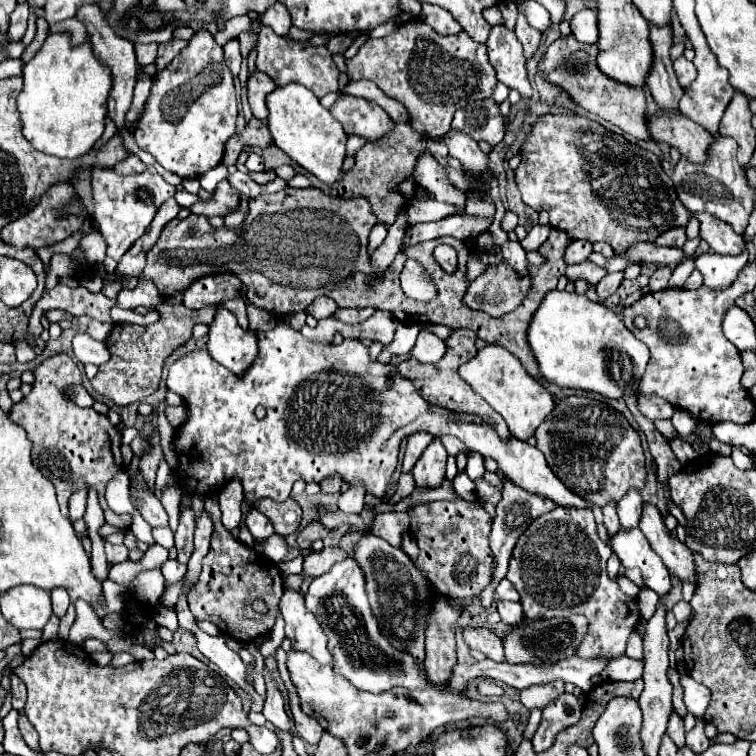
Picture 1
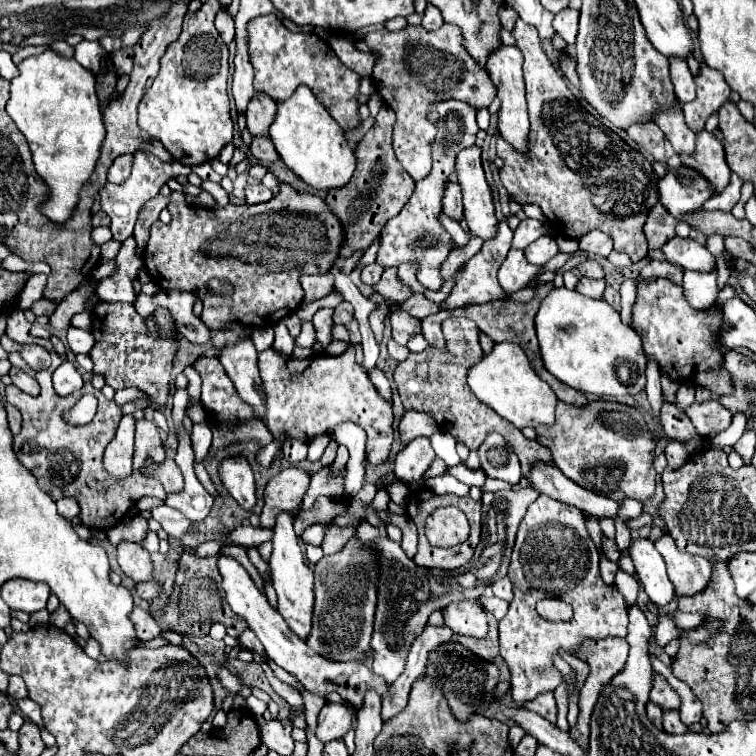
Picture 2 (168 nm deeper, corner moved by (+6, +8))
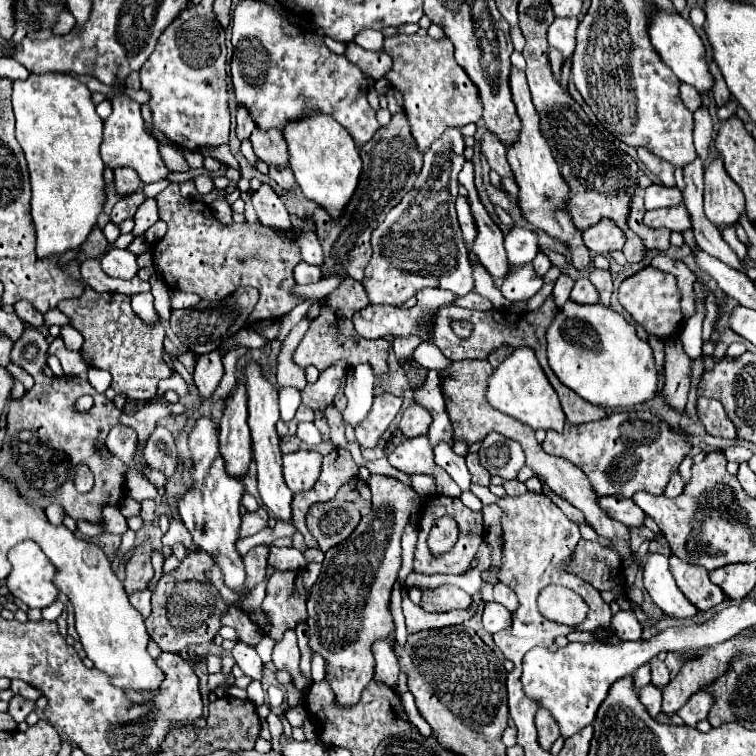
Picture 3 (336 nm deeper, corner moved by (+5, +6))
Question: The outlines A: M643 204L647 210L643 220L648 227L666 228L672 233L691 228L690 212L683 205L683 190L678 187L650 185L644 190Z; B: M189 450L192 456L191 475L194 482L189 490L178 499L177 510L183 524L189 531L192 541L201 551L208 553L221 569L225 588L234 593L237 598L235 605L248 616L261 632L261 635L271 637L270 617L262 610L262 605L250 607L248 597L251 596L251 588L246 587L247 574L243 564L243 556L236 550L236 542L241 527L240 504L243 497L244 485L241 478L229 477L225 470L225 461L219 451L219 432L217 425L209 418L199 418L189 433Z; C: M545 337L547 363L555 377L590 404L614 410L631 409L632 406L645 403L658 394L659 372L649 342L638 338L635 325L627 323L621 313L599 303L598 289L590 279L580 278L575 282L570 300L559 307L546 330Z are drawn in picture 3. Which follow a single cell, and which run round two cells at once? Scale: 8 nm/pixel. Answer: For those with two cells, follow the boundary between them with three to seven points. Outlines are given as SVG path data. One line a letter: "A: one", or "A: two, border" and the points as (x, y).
A: two, border (682, 204), (678, 203), (673, 206), (647, 210)
B: one
C: two, border (570, 300), (584, 304), (598, 302)

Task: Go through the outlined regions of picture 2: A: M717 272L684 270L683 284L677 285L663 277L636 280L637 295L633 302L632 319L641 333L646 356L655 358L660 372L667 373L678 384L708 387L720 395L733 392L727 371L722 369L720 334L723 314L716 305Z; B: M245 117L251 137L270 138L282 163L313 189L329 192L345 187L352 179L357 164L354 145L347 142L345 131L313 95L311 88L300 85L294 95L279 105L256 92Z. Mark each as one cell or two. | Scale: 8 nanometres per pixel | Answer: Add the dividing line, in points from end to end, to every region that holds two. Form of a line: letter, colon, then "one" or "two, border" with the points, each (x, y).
A: two, border (682, 285), (684, 298), (694, 308), (705, 310), (716, 305)
B: two, border (279, 105), (276, 108), (275, 118), (269, 127), (270, 137)

